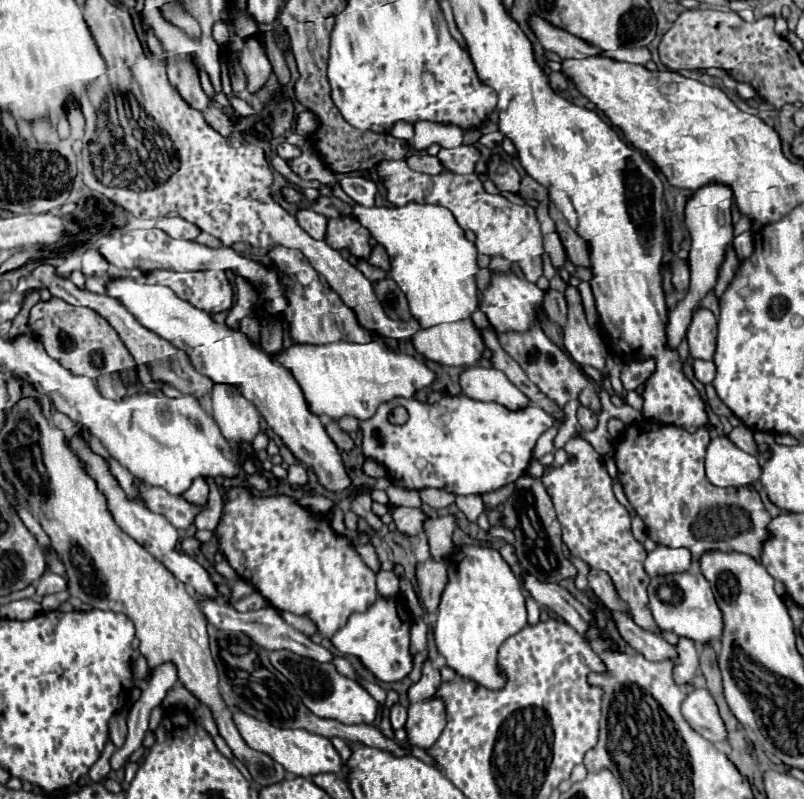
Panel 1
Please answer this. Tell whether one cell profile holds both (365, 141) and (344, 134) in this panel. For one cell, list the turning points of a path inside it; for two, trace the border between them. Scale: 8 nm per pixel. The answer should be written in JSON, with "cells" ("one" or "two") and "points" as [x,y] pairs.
{"cells":"one","points":[[349,146]]}

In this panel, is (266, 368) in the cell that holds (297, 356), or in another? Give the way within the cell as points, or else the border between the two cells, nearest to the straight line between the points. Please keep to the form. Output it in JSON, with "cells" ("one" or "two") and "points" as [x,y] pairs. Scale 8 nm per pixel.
{"cells":"two","points":[[271,356],[278,365],[284,366],[291,372],[293,378],[299,383],[301,390],[304,392],[309,410],[315,416],[320,417]]}

